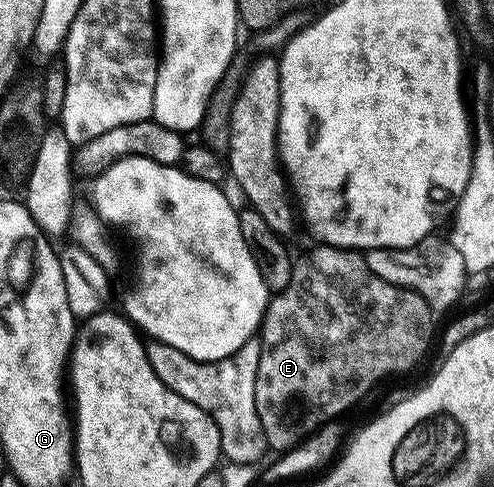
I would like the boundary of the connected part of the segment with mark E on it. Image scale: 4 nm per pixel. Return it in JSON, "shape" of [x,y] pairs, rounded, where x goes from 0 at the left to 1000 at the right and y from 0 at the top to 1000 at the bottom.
{"shape":[[[654,499],[642,507],[597,532],[579,598],[545,610],[526,671],[530,725],[518,760],[518,838],[534,875],[540,914],[553,926],[557,920],[563,932],[585,928],[646,875],[704,844],[779,772],[842,754],[854,729],[874,715],[883,690],[881,643],[850,602],[763,567],[743,546],[731,515],[676,509]]]}

